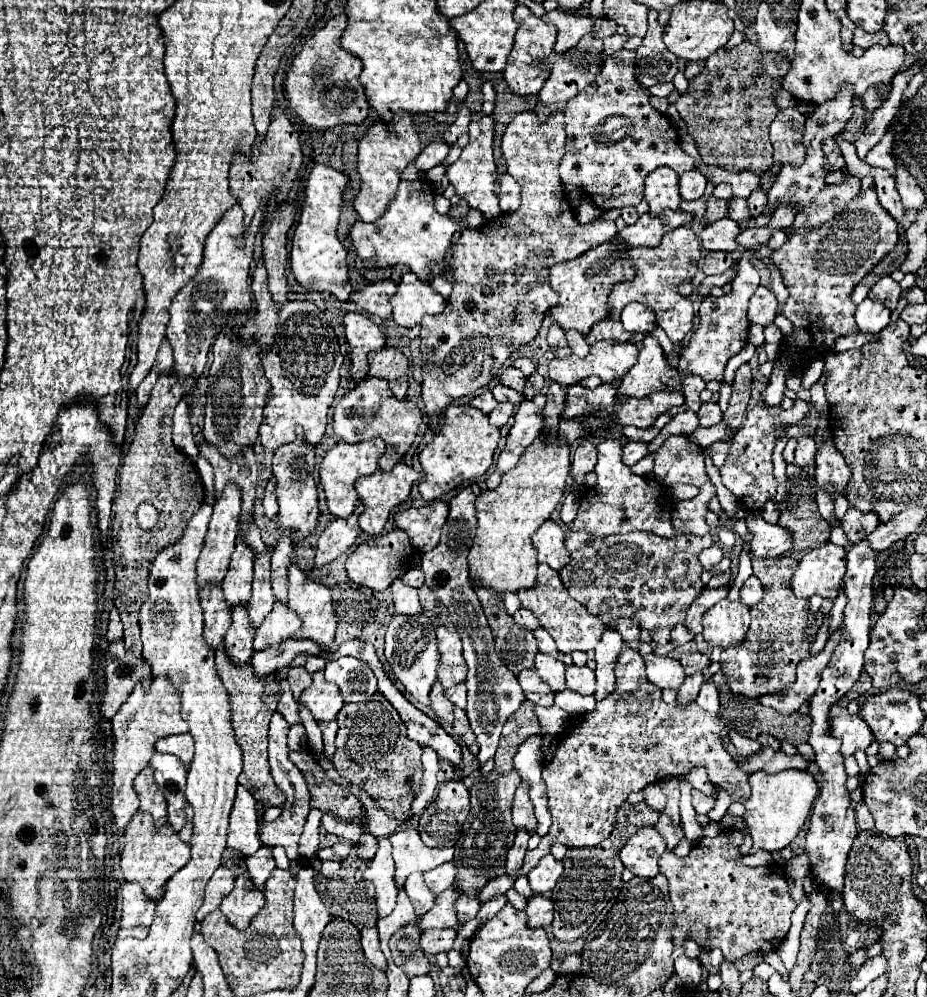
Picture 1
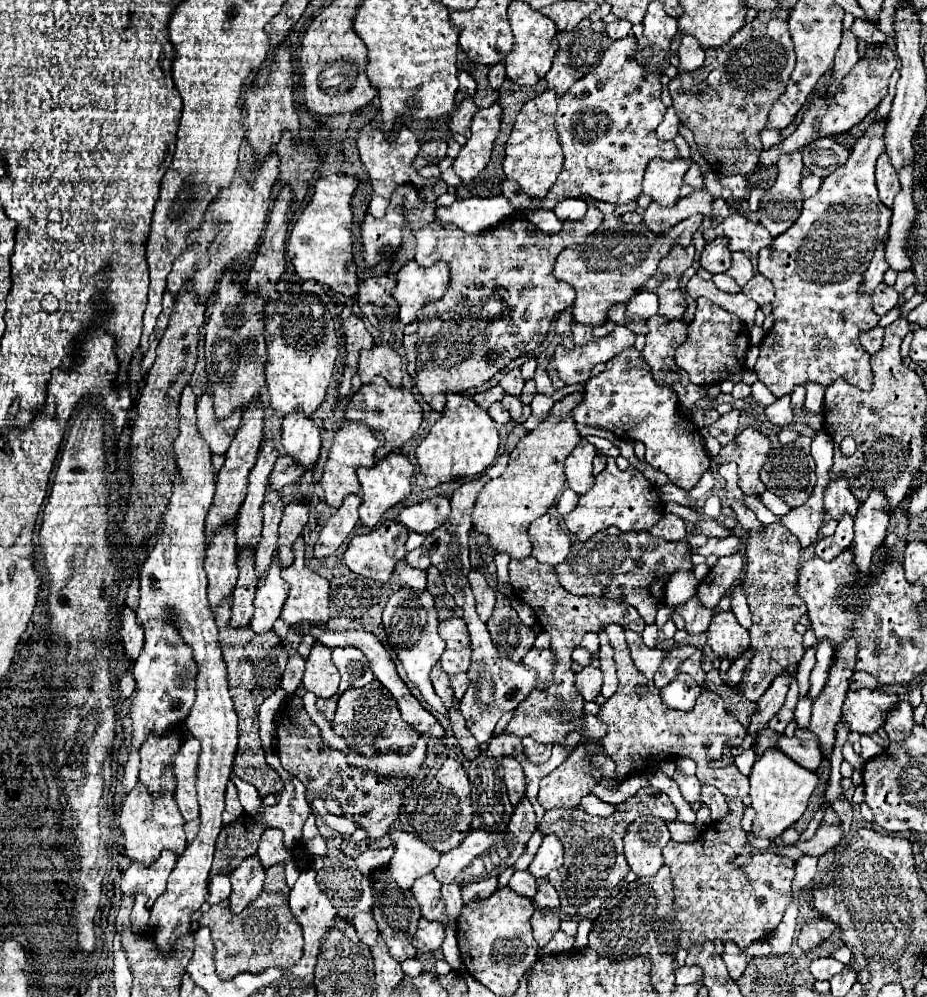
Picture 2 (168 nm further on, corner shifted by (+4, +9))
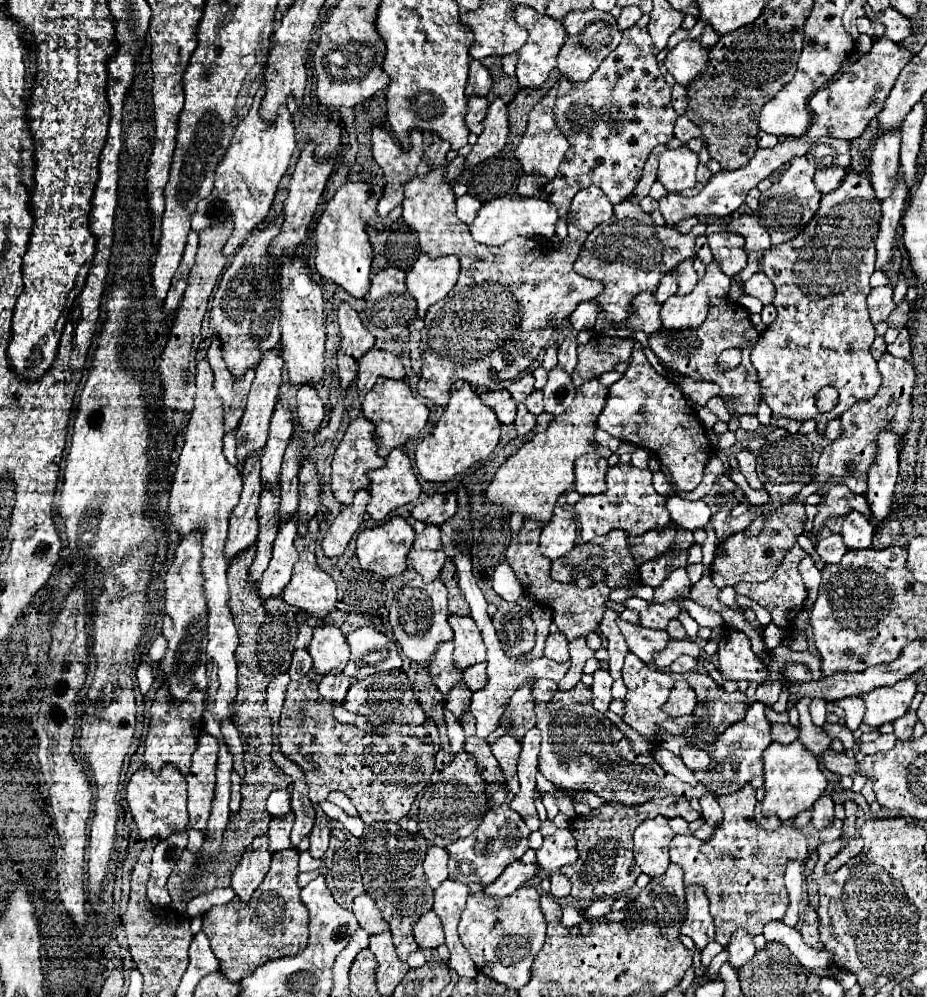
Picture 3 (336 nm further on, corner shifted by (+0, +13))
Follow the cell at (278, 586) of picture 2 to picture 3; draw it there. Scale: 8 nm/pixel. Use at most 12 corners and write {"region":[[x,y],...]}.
{"region":[[296,513],[280,525],[272,559],[258,581],[262,599],[292,577]]}

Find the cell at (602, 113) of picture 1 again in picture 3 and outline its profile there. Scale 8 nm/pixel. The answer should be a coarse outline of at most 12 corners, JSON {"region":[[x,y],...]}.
{"region":[[634,25],[588,81],[560,79],[570,149],[518,195],[568,211],[588,185],[632,195],[674,137],[672,89]]}

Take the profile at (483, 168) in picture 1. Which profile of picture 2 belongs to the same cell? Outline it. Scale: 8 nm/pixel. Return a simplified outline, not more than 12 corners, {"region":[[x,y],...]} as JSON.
{"region":[[496,103],[478,109],[452,165],[464,185],[488,165],[500,129]]}

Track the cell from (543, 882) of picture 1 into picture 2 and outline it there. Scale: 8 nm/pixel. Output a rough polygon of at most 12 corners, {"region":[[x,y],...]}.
{"region":[[546,835],[528,871],[548,877],[562,865],[562,843]]}

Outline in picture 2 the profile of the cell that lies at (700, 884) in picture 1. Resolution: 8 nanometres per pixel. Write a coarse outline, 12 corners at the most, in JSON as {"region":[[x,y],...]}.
{"region":[[744,805],[668,841],[680,947],[768,937],[794,861],[756,851]]}

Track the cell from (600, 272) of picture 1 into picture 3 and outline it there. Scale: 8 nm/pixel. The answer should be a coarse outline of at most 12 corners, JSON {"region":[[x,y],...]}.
{"region":[[630,201],[614,207],[576,259],[600,279],[608,321],[696,255],[706,225],[680,235]]}

